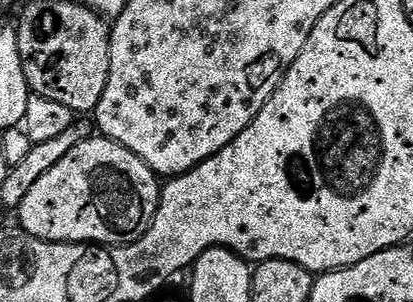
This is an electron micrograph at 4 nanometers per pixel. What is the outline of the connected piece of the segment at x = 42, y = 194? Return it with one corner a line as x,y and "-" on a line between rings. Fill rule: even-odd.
92,135
85,139
85,143
77,143
77,147
73,147
73,151
69,151
69,155
57,163
57,167
45,171
45,175
33,183
29,195
25,195
25,203
18,207
18,224
23,232
42,241
94,243
100,247
132,245
151,229
160,192
160,178
140,157
133,155
133,151
105,136

